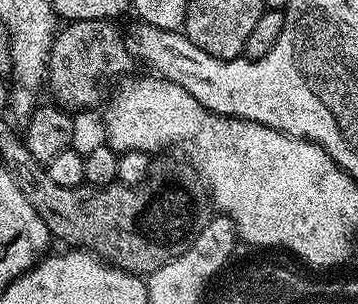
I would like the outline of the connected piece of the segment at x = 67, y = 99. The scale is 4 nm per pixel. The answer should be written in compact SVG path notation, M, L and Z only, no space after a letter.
M77 19L66 24L51 42L51 52L47 62L46 82L51 83L55 94L54 102L64 109L71 107L91 107L99 99L99 82L103 71L126 76L131 67L133 52L128 40L115 28L110 19Z

